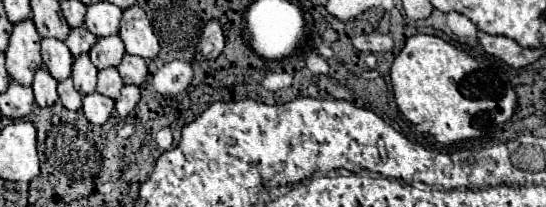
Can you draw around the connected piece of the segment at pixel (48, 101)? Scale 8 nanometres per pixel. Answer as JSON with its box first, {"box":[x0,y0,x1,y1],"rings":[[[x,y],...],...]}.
{"box":[32,68,58,106],"rings":[[[40,68],[34,74],[34,82],[32,82],[32,90],[34,90],[34,100],[38,106],[52,106],[58,100],[58,92],[56,92],[56,80],[50,76],[48,70]]]}

